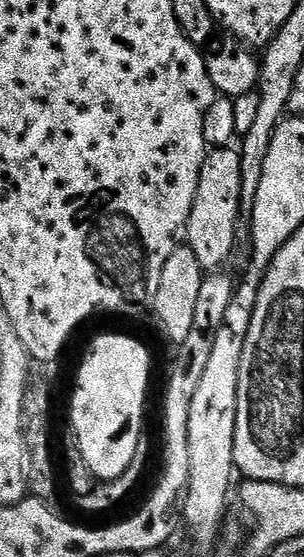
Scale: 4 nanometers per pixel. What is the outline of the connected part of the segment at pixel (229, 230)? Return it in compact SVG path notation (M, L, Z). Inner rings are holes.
M235 147L212 148L205 155L202 174L198 178L198 194L186 229L187 247L194 250L198 262L206 270L225 267L236 248L236 227L242 221L240 191L242 190L241 153Z

